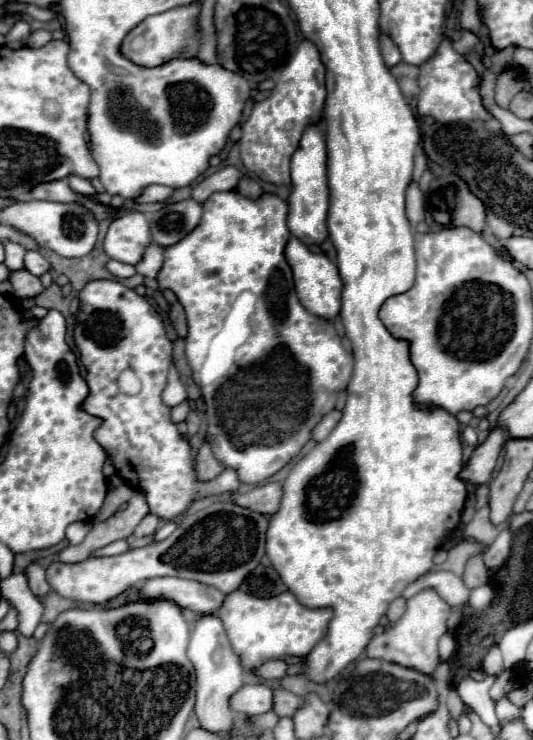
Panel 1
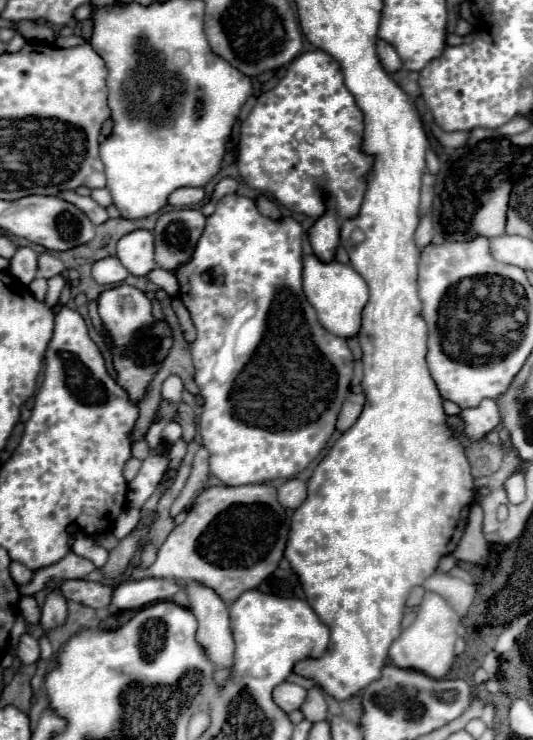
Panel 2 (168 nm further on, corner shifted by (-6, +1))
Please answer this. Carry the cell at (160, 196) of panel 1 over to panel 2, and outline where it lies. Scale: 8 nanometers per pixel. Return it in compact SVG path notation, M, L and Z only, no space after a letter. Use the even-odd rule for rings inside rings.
M181 187L171 193L169 203L175 207L191 207L205 201L205 189L193 189L193 187Z

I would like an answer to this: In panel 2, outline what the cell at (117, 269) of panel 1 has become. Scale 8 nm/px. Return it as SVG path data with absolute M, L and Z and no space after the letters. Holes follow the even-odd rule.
M105 257L93 265L93 279L101 285L121 283L127 275L129 275L129 271L121 265L121 261L117 257Z

